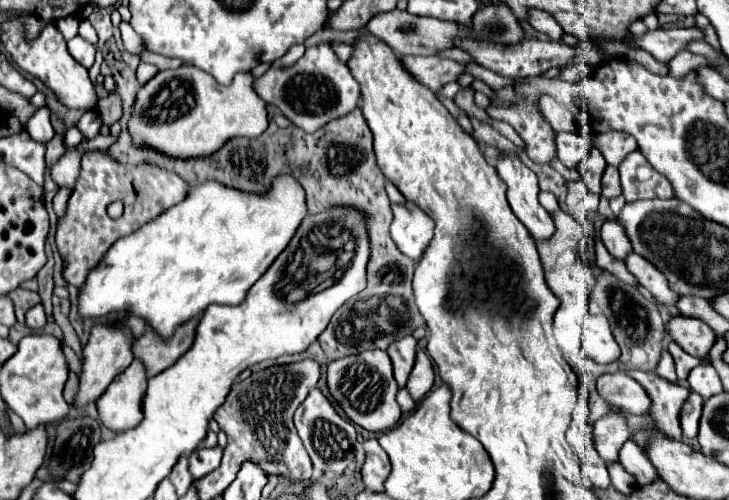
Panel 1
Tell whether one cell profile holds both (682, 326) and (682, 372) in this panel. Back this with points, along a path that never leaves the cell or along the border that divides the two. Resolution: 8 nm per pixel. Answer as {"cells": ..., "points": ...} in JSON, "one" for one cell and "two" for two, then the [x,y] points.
{"cells":"two","points":[[673,341],[676,342],[676,345],[680,346],[680,349],[685,350],[687,354],[691,354],[691,356],[696,356],[697,358],[703,360]]}

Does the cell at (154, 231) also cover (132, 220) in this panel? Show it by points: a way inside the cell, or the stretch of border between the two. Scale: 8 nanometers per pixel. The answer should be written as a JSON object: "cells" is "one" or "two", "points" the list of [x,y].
{"cells":"two","points":[[122,237],[132,234],[135,230],[142,229],[144,225],[147,225],[147,222],[158,218],[159,214],[162,213]]}

